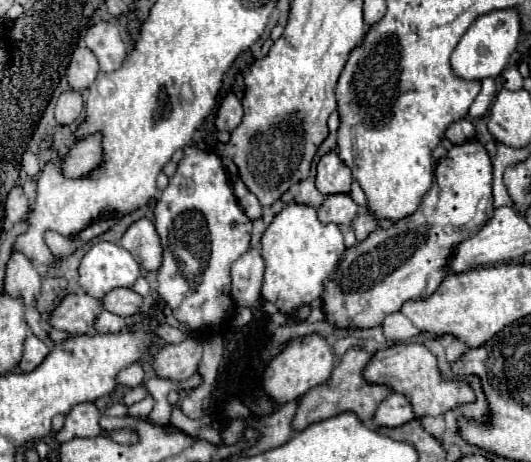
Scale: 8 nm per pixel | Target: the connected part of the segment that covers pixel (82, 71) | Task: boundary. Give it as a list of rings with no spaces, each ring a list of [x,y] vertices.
[[[77,47],[67,69],[67,79],[71,89],[75,91],[87,89],[95,81],[97,73],[99,73],[97,57],[87,47]]]

